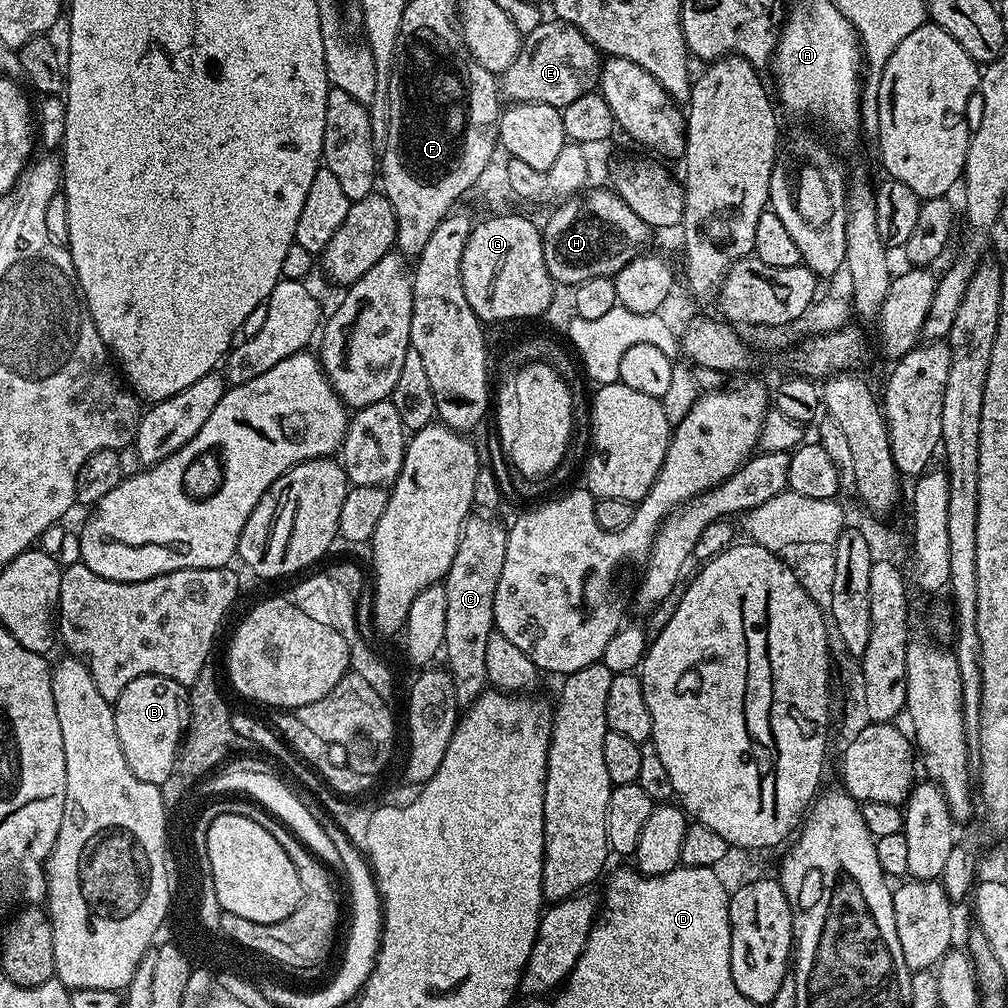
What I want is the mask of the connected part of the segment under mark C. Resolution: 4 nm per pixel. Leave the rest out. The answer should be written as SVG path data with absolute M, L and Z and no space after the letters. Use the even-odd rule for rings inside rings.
M471 515L462 526L462 534L458 538L458 550L454 554L454 562L442 583L446 590L446 634L444 635L443 655L448 655L446 671L452 676L456 687L457 705L473 704L489 687L486 674L486 642L490 642L490 634L494 630L494 590L498 590L498 578L502 578L502 562L506 562L506 542L508 528L499 524L499 519L480 520Z

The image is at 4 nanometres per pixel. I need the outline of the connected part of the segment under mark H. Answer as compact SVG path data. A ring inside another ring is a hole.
M611 187L591 188L558 205L552 217L543 221L546 270L557 285L575 286L590 278L615 277L635 256L645 251L644 243L650 235L648 224L642 222Z

